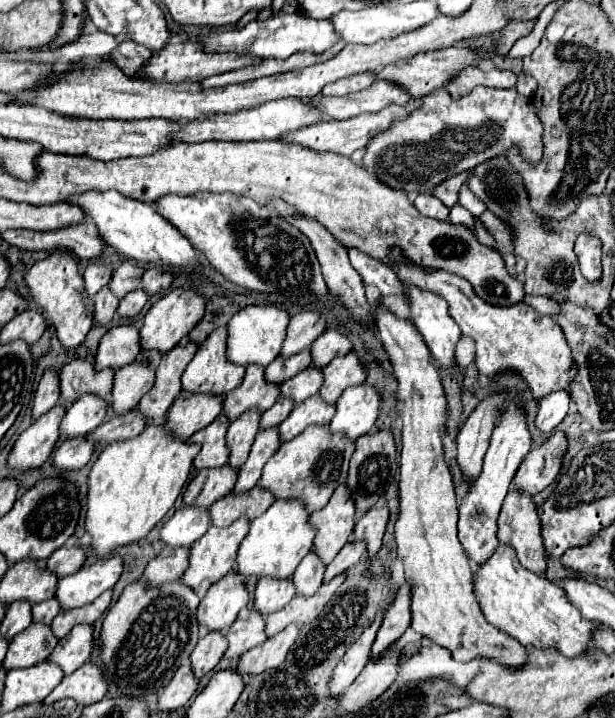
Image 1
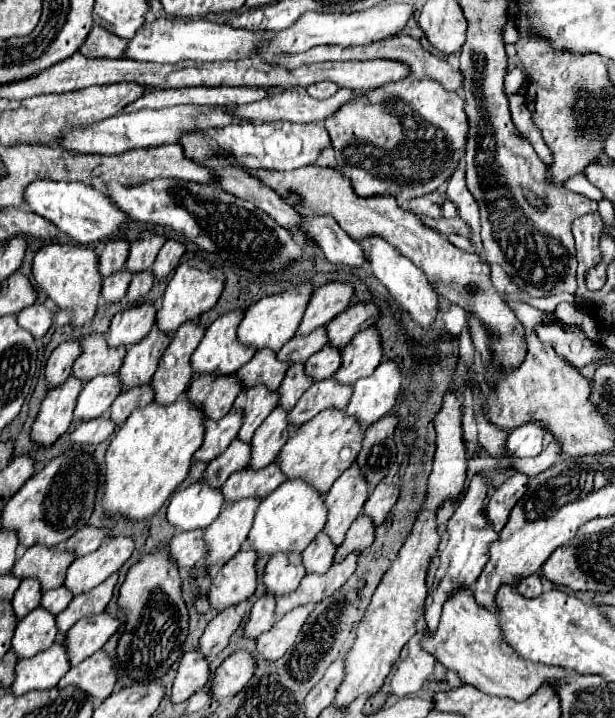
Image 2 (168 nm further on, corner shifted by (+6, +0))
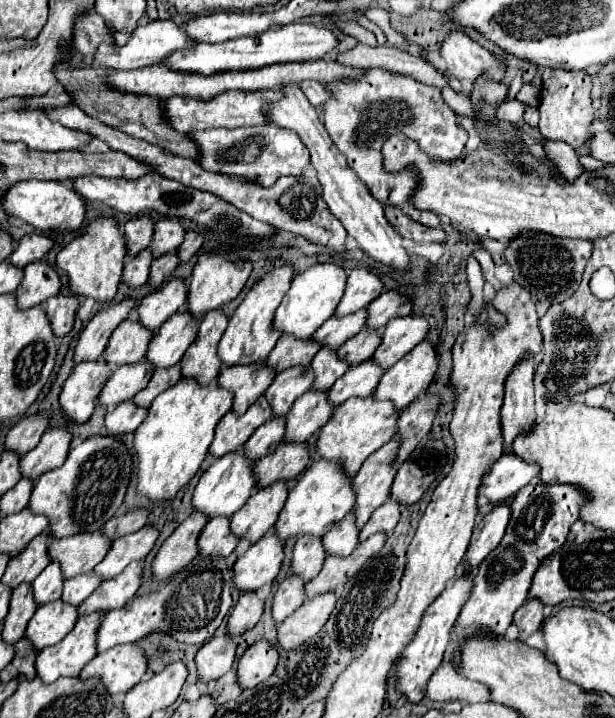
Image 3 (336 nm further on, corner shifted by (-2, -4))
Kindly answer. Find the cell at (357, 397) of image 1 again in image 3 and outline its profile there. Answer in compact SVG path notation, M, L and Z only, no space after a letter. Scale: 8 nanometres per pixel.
M429 341L413 347L399 363L387 369L373 393L375 401L387 399L397 411L405 409L419 393L427 389L437 371L435 347Z

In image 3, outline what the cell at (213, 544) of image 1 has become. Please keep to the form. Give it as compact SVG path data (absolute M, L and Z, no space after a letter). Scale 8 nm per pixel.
M279 481L267 489L259 489L231 517L231 533L249 543L257 543L275 523L283 501L287 499L287 483Z

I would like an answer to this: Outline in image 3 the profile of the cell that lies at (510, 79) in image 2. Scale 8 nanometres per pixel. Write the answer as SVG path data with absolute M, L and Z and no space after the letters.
M523 83L521 91L517 93L517 99L519 101L525 101L525 103L531 103L533 107L537 107L537 103L539 103L539 89L531 87L529 83Z

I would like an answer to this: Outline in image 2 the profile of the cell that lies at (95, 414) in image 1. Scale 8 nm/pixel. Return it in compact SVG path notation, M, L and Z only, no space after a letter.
M97 375L83 387L77 399L75 417L87 421L103 415L105 411L109 411L111 403L115 401L115 397L121 395L121 391L123 389L119 375Z

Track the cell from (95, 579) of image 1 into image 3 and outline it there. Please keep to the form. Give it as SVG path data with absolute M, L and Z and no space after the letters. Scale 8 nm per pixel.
M143 527L131 535L117 539L115 543L111 543L111 549L105 555L105 559L99 565L95 565L93 573L101 581L117 577L131 561L141 561L153 549L157 535L159 535L157 529Z

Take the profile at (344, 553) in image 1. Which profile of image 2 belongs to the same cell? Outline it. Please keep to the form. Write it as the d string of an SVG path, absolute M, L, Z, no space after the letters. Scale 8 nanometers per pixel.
M365 513L359 515L353 521L353 525L349 527L345 541L339 545L339 549L335 553L335 563L343 561L351 551L367 549L375 539L375 529L377 529L377 525L371 521L371 517L367 517Z

